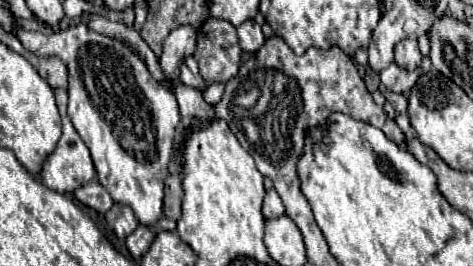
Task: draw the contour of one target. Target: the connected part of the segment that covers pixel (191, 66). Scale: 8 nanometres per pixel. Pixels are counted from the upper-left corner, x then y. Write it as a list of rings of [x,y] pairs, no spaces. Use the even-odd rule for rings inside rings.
[[[186,57],[186,61],[180,67],[180,79],[184,85],[194,87],[198,91],[206,91],[206,81],[202,79],[202,75],[198,73],[198,63],[194,61],[194,57]]]

